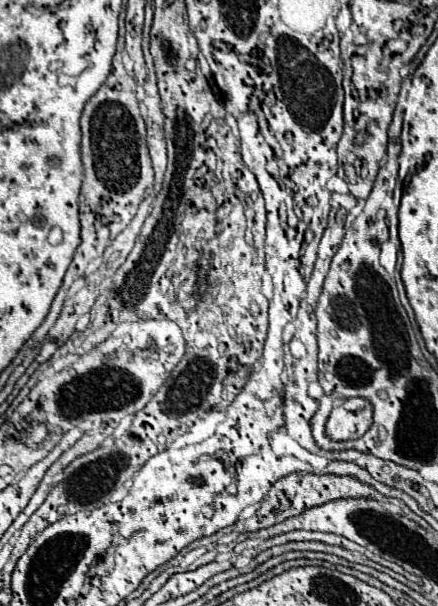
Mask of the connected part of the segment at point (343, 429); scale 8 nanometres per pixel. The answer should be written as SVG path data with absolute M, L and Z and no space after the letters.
M347 398L333 408L327 420L327 436L331 440L361 438L371 428L371 402L365 398Z

